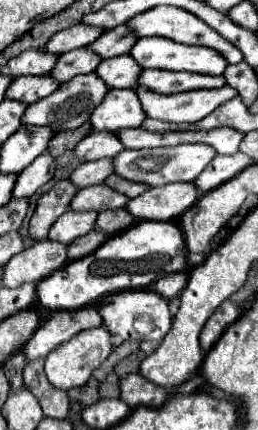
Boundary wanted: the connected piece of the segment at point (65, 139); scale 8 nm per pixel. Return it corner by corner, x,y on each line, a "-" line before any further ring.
86,121
82,127
78,127
78,129
60,131
60,133
56,133
56,137
50,141
48,151
50,151
54,157
58,157
58,155
62,155
64,151
74,149
90,131
92,131
92,129
90,129
90,123
88,123
88,121

